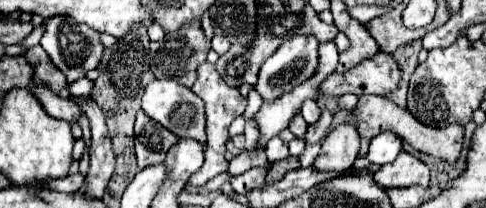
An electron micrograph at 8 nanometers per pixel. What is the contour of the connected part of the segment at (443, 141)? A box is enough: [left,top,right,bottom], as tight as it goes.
[354,95,464,165]

